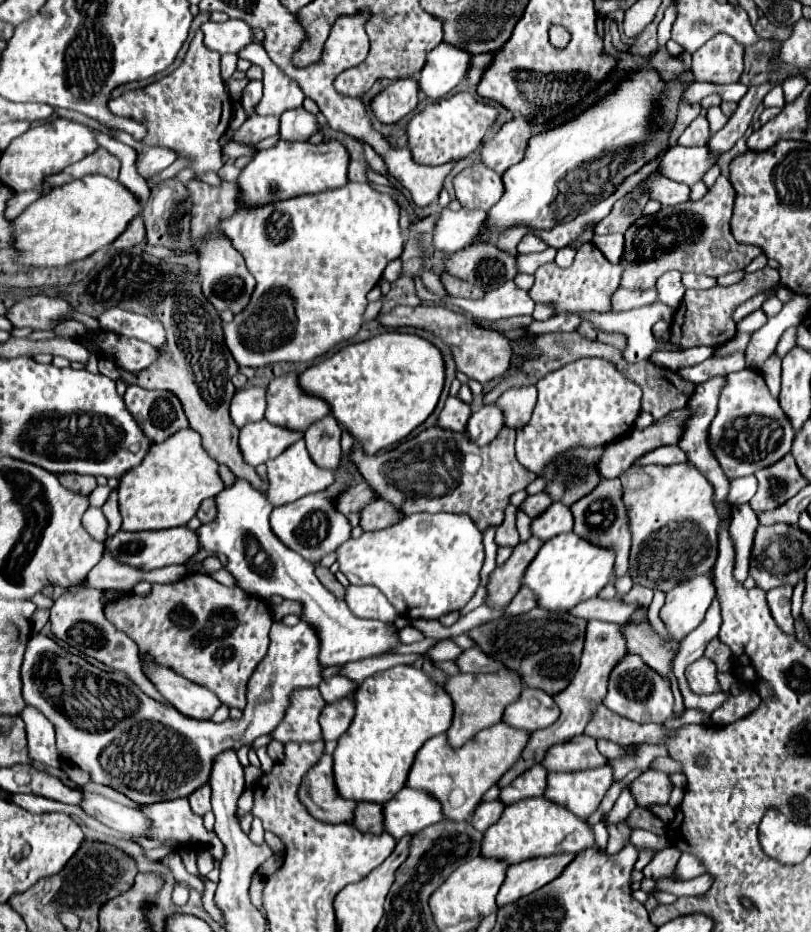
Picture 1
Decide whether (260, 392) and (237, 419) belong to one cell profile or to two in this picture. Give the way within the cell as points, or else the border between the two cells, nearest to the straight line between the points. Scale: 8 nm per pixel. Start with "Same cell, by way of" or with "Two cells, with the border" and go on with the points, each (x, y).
Same cell, by way of (248, 403)

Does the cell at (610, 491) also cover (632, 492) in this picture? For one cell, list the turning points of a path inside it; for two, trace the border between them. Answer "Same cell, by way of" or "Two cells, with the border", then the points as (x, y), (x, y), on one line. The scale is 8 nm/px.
Two cells, with the border (619, 478), (622, 486), (622, 501), (625, 503), (627, 514), (629, 515), (629, 530), (631, 533), (631, 549), (629, 554), (629, 567), (627, 572)

